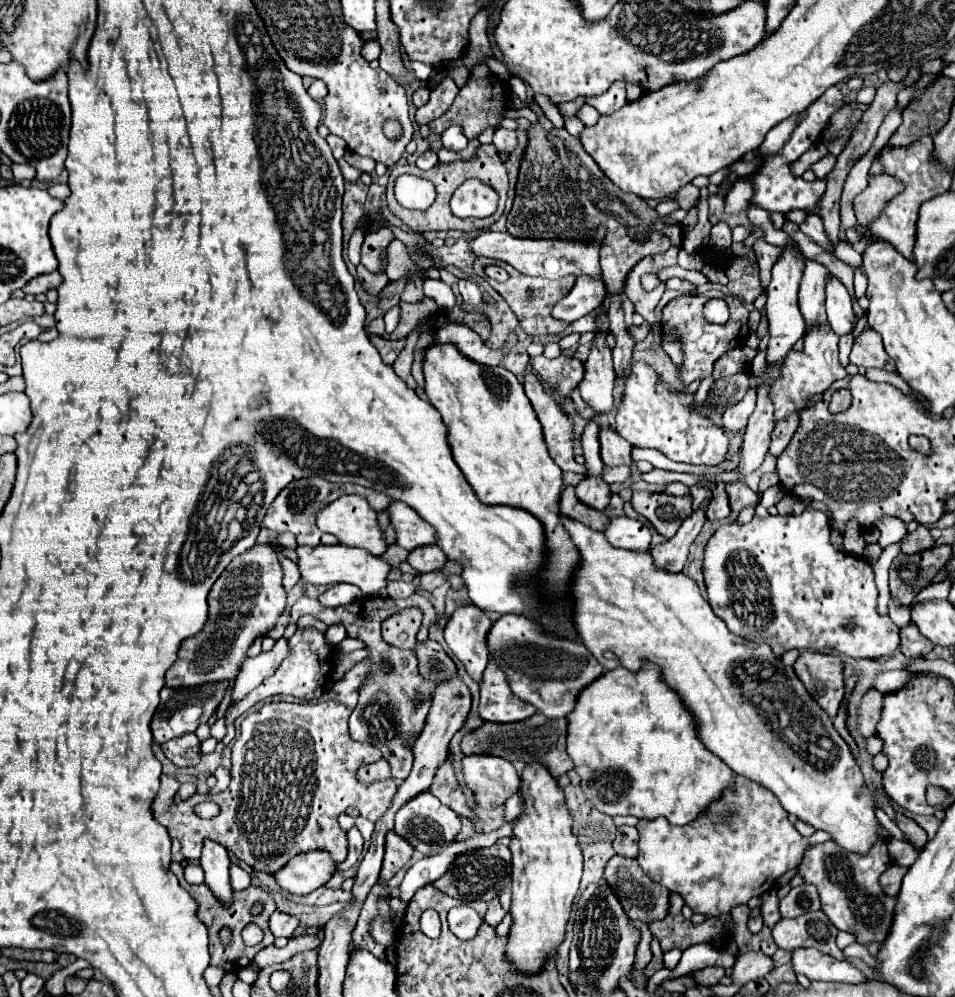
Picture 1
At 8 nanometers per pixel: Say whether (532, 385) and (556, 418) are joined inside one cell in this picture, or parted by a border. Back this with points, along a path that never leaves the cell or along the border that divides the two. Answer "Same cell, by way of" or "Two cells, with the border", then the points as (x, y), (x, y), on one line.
Same cell, by way of (546, 399)

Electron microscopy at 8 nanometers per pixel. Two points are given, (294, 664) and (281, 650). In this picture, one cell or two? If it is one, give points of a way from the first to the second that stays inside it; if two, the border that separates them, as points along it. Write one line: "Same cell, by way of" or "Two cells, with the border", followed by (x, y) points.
Two cells, with the border (233, 703), (240, 701), (242, 696), (250, 693), (267, 677), (275, 673), (279, 665), (290, 655), (289, 640)

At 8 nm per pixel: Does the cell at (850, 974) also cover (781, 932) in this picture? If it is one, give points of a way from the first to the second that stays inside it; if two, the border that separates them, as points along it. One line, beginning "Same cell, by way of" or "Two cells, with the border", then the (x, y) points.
Two cells, with the border (792, 952), (800, 948), (815, 948), (839, 961), (846, 960)

